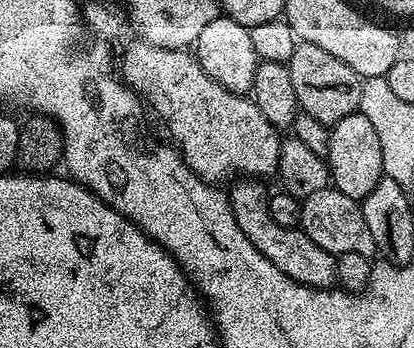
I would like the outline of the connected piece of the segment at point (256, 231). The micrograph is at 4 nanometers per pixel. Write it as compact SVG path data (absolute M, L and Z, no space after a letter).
M242 178L237 181L234 189L229 189L232 214L236 218L236 226L244 230L244 238L276 266L276 270L284 270L288 278L306 284L309 288L330 288L338 275L338 261L336 256L306 236L301 227L285 228L272 219L268 214L268 192L261 188L259 181L254 178Z

